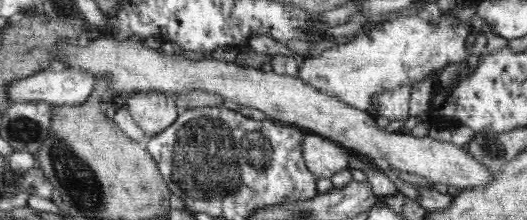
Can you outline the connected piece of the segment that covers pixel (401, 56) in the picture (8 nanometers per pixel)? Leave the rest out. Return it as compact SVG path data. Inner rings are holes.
M442 16L440 24L430 24L429 21L422 20L420 17L401 17L392 18L385 21L377 28L371 30L370 34L360 34L352 42L343 45L337 45L335 48L322 52L321 56L310 57L298 67L297 76L302 82L309 82L316 86L318 90L324 90L326 94L337 95L342 103L350 107L373 116L375 110L374 96L382 90L396 90L398 86L408 86L415 82L425 79L430 72L438 72L446 62L458 62L463 64L462 60L468 56L468 50L464 48L464 38L472 32L472 22L446 22Z

